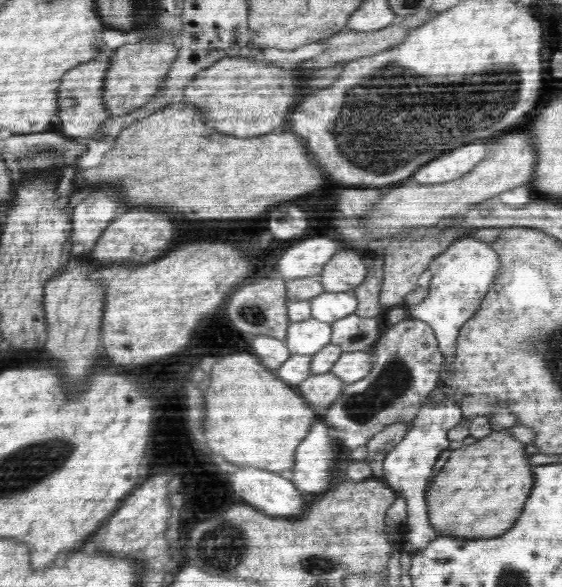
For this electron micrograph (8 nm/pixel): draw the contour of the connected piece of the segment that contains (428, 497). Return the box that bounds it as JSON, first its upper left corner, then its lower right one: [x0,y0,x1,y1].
[424,431,536,539]

